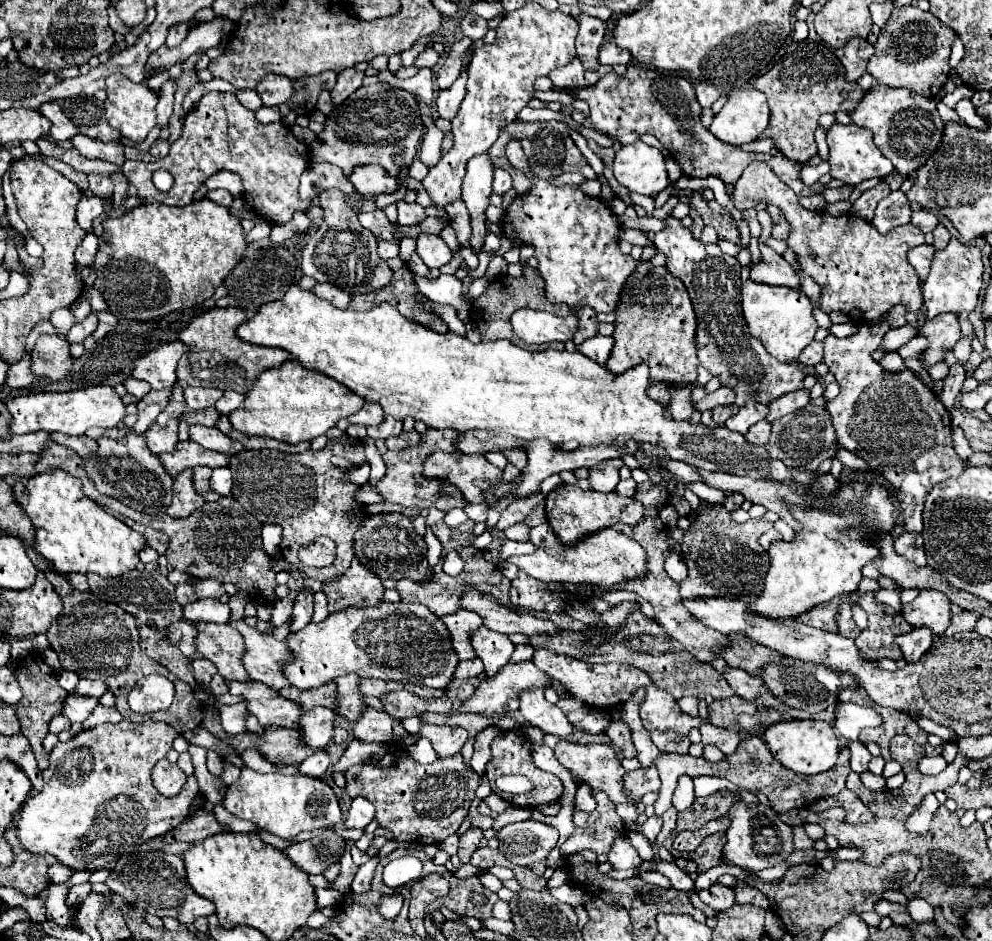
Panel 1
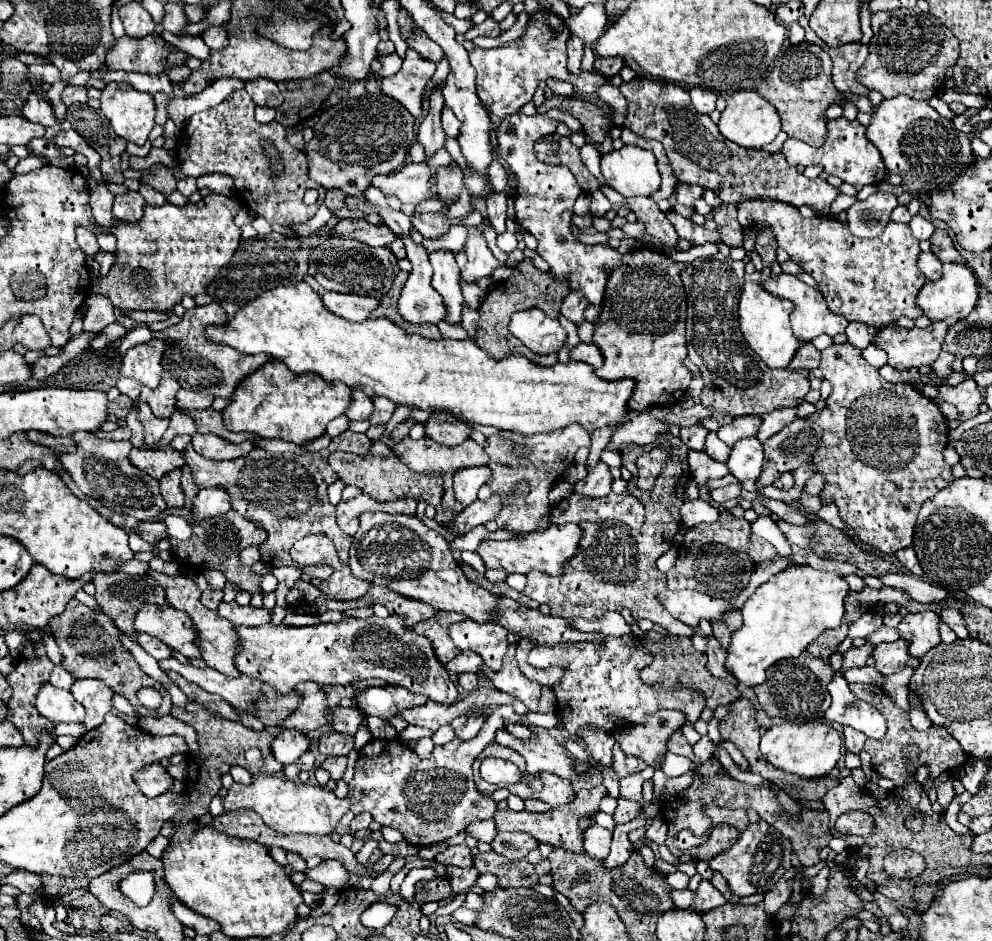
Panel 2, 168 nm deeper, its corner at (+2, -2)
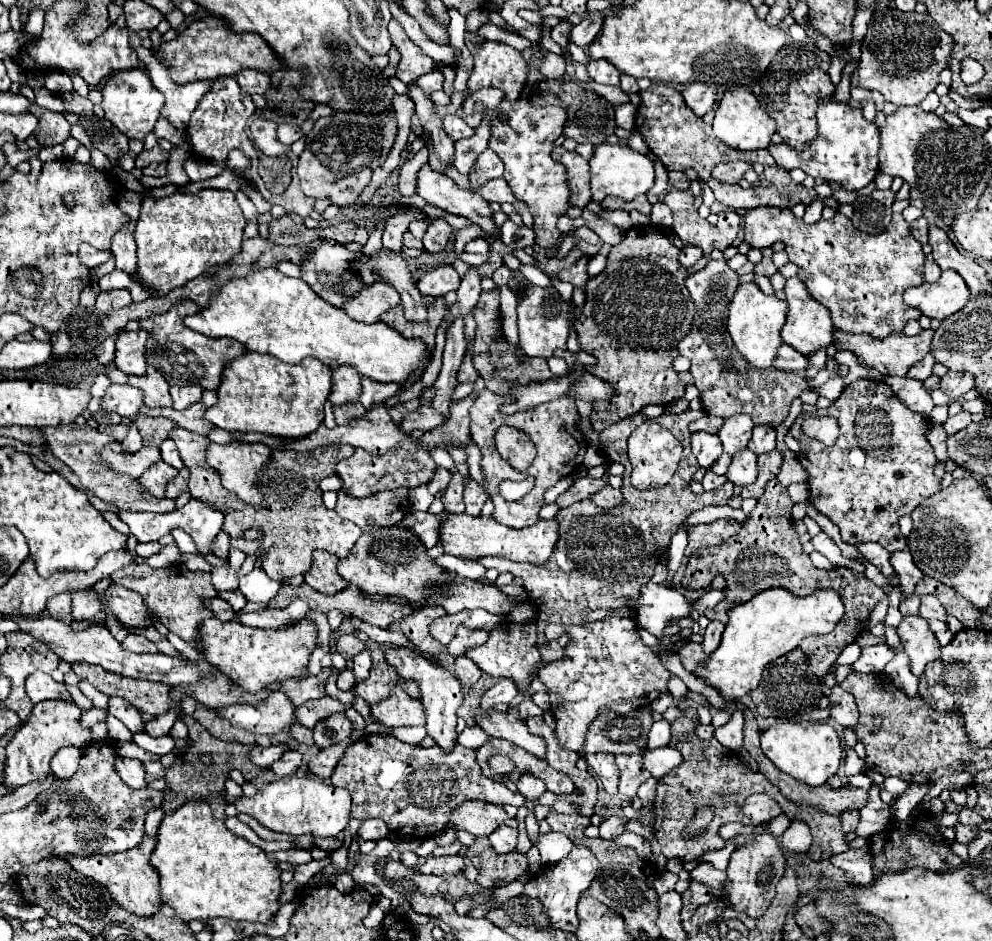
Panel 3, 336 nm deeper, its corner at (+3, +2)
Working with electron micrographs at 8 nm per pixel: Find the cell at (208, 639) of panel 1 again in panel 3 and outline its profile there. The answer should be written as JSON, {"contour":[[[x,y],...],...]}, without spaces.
{"contour":[[[112,584],[106,596],[100,596],[100,600],[102,600],[102,608],[104,604],[108,604],[114,616],[120,622],[124,622],[128,628],[148,628],[158,624],[158,620],[152,616],[152,612],[144,604],[142,596],[134,590]]]}

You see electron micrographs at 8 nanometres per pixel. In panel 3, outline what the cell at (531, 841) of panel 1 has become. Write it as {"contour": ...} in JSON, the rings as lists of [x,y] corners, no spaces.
{"contour":[[[498,828],[498,832],[492,832],[488,836],[494,852],[498,854],[508,854],[516,848],[518,842],[518,830],[516,828]]]}

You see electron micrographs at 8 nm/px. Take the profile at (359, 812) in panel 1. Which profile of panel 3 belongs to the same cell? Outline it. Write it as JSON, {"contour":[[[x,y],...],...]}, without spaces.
{"contour":[[[368,818],[362,822],[362,826],[358,828],[358,836],[362,836],[364,840],[380,840],[384,838],[388,832],[385,822],[381,819]]]}

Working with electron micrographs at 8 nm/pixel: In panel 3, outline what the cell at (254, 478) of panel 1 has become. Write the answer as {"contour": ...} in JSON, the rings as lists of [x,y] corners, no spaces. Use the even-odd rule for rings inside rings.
{"contour":[[[174,428],[170,438],[176,442],[178,452],[184,460],[184,466],[190,470],[190,494],[194,498],[206,500],[224,512],[224,530],[230,534],[230,546],[238,548],[250,556],[262,556],[262,568],[272,580],[292,578],[300,572],[306,572],[312,564],[312,550],[322,548],[334,552],[338,558],[346,558],[350,548],[354,548],[362,530],[338,516],[334,510],[328,510],[322,504],[320,480],[334,474],[336,462],[352,454],[352,446],[322,446],[310,452],[294,452],[294,450],[274,450],[270,456],[270,464],[258,474],[264,500],[258,506],[242,502],[234,492],[226,490],[220,482],[220,474],[214,468],[204,466],[204,450],[210,440],[206,436],[194,436],[184,428]],[[250,528],[262,530],[262,540],[248,542],[244,532]]]}

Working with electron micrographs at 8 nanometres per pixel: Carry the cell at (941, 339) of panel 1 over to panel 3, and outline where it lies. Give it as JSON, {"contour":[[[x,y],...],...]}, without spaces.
{"contour":[[[932,328],[922,330],[916,336],[906,336],[902,332],[892,332],[892,334],[888,334],[882,340],[876,340],[876,338],[868,336],[868,334],[852,336],[852,334],[846,334],[842,330],[834,332],[834,344],[836,344],[838,350],[852,350],[860,358],[862,364],[872,366],[872,368],[880,370],[886,376],[906,376],[910,366],[916,364],[918,360],[922,360],[932,350],[932,338],[934,338],[934,330]]]}

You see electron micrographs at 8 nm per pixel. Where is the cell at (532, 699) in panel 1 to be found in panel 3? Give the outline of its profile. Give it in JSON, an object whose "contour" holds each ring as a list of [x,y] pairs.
{"contour":[[[506,622],[506,628],[498,628],[498,632],[492,632],[486,644],[468,648],[466,656],[492,678],[510,678],[516,684],[518,692],[524,694],[532,682],[532,668],[540,662],[540,654],[536,650],[536,624]]]}

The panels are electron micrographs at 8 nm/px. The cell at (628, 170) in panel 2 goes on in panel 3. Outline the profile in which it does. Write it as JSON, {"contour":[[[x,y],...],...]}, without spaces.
{"contour":[[[600,144],[594,148],[594,156],[590,160],[592,172],[592,200],[600,202],[606,196],[618,196],[624,200],[634,200],[638,194],[646,194],[654,186],[654,164],[648,156],[634,152],[628,146],[620,144]]]}

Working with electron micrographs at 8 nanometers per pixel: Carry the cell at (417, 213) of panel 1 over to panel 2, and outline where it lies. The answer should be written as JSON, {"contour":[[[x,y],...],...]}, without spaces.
{"contour":[[[473,208],[459,216],[459,218],[449,218],[447,212],[433,212],[433,214],[423,214],[423,216],[413,216],[411,222],[413,226],[425,236],[425,238],[439,238],[443,236],[451,226],[459,226],[465,224],[465,218],[473,212]]]}

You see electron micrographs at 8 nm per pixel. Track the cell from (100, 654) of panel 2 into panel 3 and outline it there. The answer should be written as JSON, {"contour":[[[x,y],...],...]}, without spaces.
{"contour":[[[64,592],[64,594],[58,594],[58,596],[52,596],[46,604],[46,610],[48,612],[62,612],[62,620],[72,620],[72,598],[70,598],[70,592]]]}

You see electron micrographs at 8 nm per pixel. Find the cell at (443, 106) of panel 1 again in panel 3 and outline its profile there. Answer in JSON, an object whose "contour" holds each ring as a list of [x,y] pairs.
{"contour":[[[448,114],[448,116],[444,116],[442,124],[444,124],[446,134],[448,134],[452,140],[470,138],[470,136],[474,134],[474,130],[472,130],[460,116],[456,116],[456,114]]]}

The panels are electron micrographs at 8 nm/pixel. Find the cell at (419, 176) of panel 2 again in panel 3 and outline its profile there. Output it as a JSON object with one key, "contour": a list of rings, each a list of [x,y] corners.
{"contour":[[[428,164],[418,172],[418,194],[434,208],[446,210],[450,214],[464,216],[474,224],[482,226],[482,230],[494,234],[498,228],[490,220],[488,202],[474,192],[462,190],[452,178],[434,172]]]}

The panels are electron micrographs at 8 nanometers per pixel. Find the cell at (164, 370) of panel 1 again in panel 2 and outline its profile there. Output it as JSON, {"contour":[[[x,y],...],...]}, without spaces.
{"contour":[[[151,338],[145,344],[129,348],[121,362],[121,374],[135,378],[149,388],[157,388],[163,374],[161,358],[167,348],[169,344],[163,338]]]}

